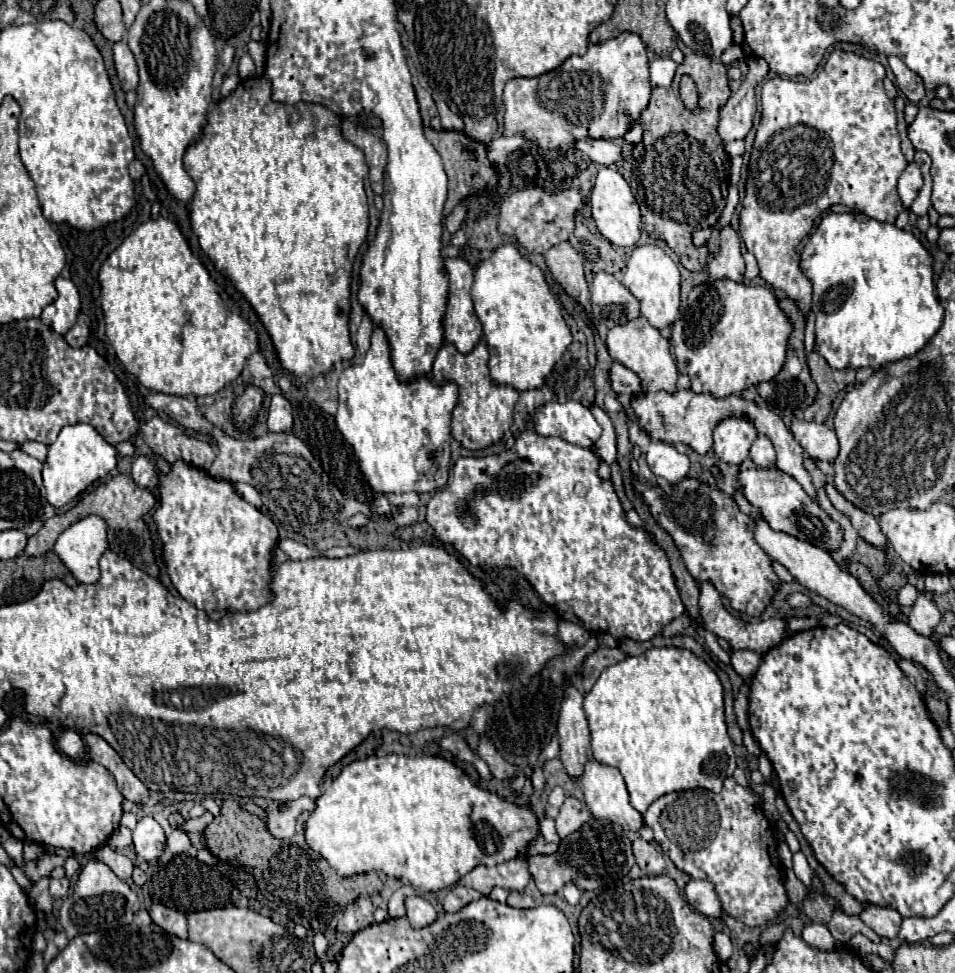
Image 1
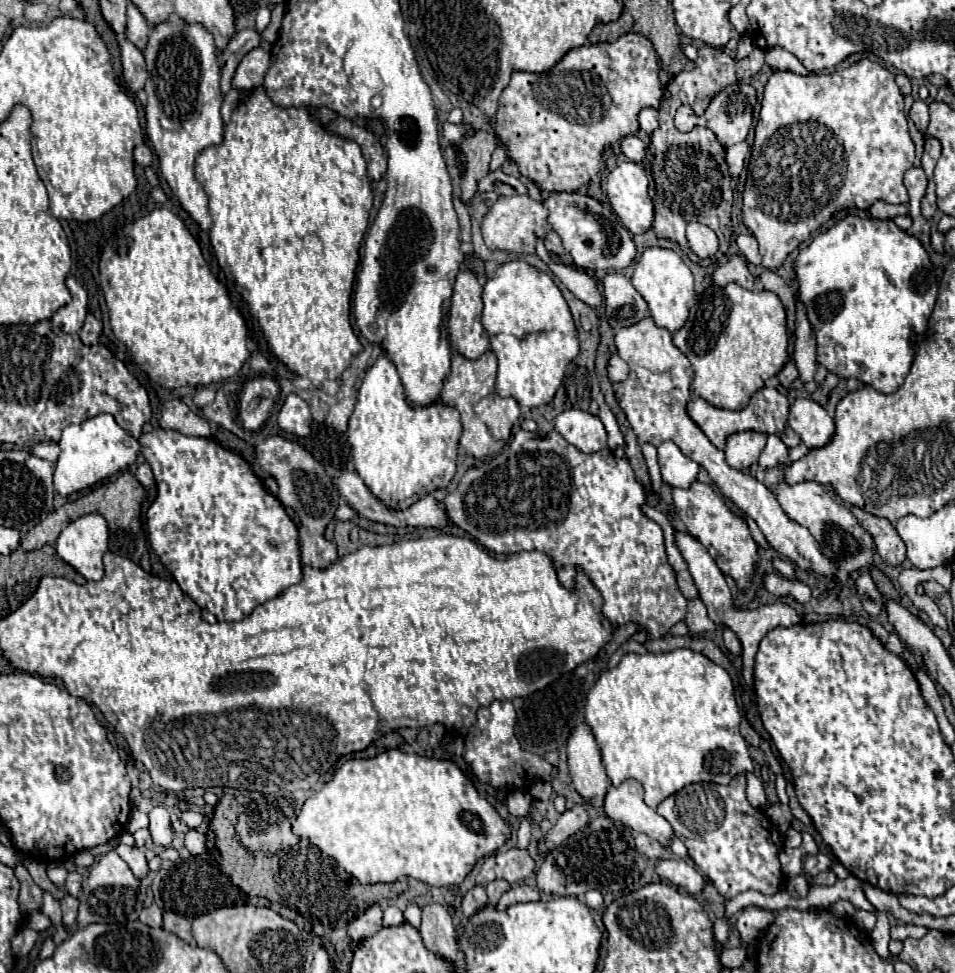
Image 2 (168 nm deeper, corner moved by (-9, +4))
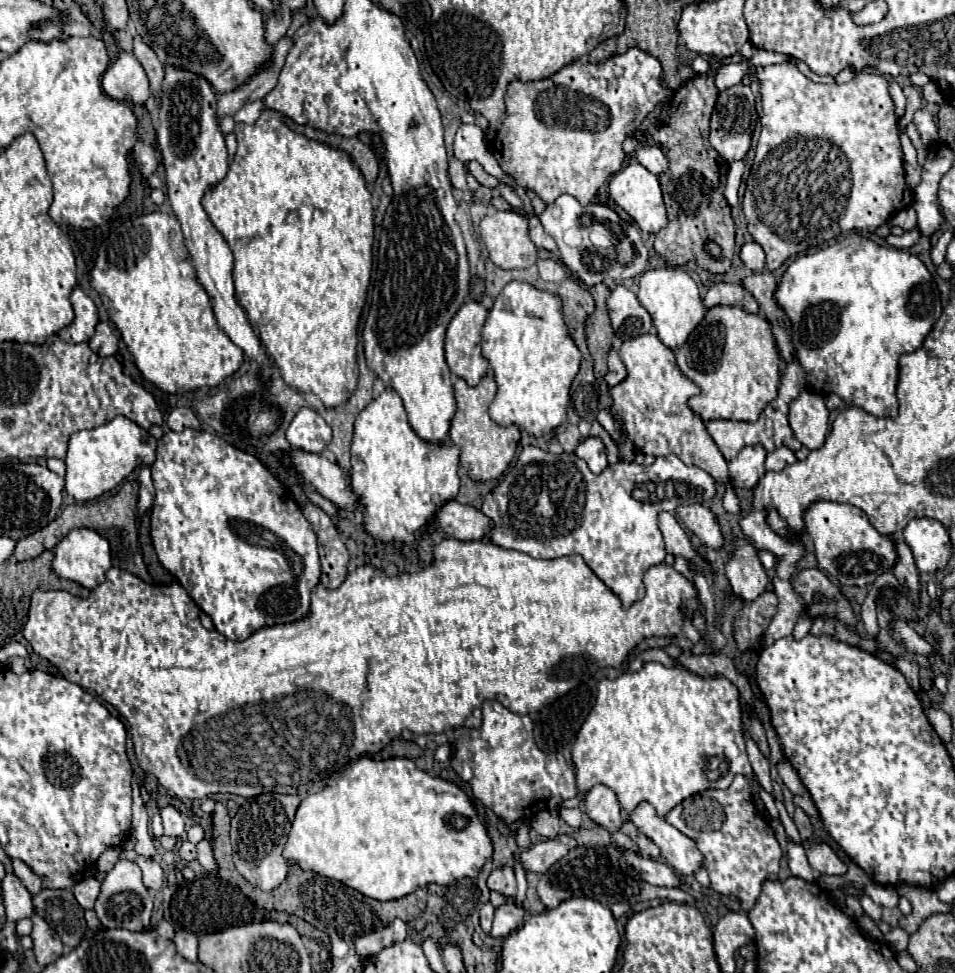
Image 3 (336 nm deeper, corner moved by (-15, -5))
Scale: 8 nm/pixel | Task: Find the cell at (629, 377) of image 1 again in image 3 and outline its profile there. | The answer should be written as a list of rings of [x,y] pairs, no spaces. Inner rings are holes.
[[[611,349],[611,353],[609,353],[609,373],[605,375],[605,381],[609,383],[609,387],[615,387],[615,385],[619,385],[625,377],[627,377],[627,369],[625,369],[625,365],[623,365],[623,361],[619,359],[619,355],[617,355],[617,349]]]

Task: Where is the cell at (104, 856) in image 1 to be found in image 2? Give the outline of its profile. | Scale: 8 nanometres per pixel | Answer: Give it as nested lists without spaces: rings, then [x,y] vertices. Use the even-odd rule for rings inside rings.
[[[119,844],[115,850],[117,850],[117,854],[129,864],[129,868],[133,870],[133,874],[135,874],[137,878],[145,878],[145,876],[149,874],[149,866],[147,866],[145,854],[143,854],[139,848]]]

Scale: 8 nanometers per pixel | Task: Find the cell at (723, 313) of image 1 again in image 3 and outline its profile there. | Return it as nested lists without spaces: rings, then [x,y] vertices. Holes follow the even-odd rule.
[[[717,305],[707,309],[703,321],[689,335],[687,343],[675,351],[677,365],[701,393],[689,399],[689,407],[701,415],[703,421],[711,419],[735,419],[735,421],[757,421],[763,409],[777,397],[779,387],[779,363],[781,355],[775,345],[773,325],[757,313],[747,313],[741,305]]]

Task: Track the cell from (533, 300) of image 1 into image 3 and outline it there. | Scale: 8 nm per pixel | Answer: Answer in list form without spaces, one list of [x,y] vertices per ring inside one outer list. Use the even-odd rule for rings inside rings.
[[[525,281],[507,283],[487,315],[481,347],[497,381],[497,395],[489,407],[495,423],[515,423],[531,435],[543,435],[567,419],[565,409],[581,353],[563,321],[563,301],[557,293],[535,289]]]

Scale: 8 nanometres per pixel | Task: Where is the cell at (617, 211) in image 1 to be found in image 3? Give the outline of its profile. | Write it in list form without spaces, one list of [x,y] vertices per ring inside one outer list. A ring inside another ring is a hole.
[[[631,163],[625,169],[617,171],[609,181],[609,195],[621,209],[625,209],[635,219],[635,223],[643,233],[659,233],[667,225],[667,213],[665,213],[659,177],[649,173],[643,165]]]

